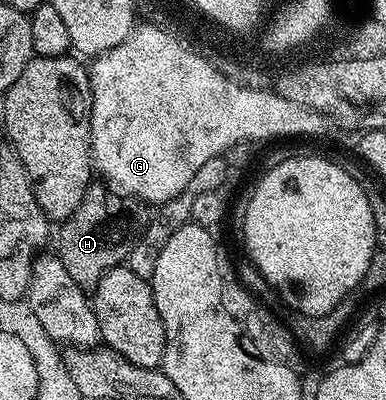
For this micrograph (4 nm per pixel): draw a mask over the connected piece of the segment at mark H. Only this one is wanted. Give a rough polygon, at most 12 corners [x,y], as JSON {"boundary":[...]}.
{"boundary":[[91,183],[56,254],[93,293],[150,225],[143,201]]}

